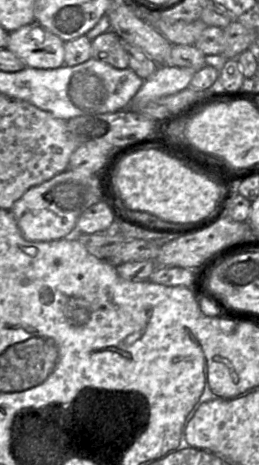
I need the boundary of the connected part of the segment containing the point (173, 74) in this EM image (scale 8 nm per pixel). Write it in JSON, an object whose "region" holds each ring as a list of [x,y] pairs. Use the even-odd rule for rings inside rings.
{"region":[[[159,65],[156,72],[144,80],[143,86],[131,103],[152,101],[163,96],[178,93],[190,86],[195,70],[187,67]]]}

